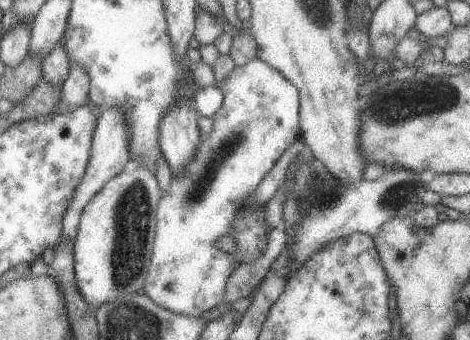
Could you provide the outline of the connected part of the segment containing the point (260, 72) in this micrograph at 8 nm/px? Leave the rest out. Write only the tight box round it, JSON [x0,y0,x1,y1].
[141,57,300,317]

